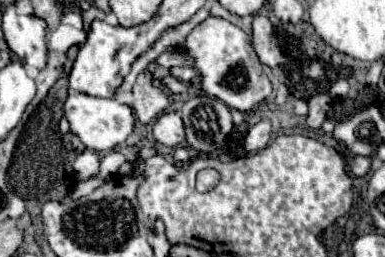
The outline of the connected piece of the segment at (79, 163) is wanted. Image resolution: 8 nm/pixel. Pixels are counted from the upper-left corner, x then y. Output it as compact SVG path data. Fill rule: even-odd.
M86 149L74 161L76 177L82 181L82 179L88 179L90 175L96 175L98 173L98 163L100 163L100 155L96 151L92 151L92 149Z

